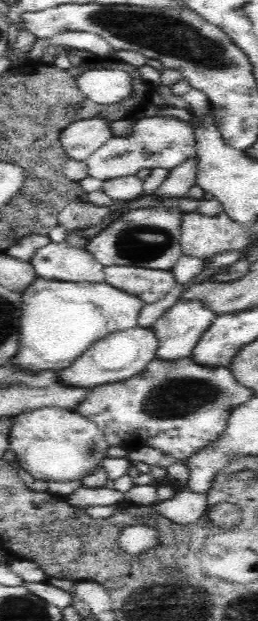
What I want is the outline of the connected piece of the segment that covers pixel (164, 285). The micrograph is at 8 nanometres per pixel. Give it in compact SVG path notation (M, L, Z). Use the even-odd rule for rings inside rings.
M107 266L104 273L107 284L136 296L143 304L155 304L163 300L176 284L170 270Z

